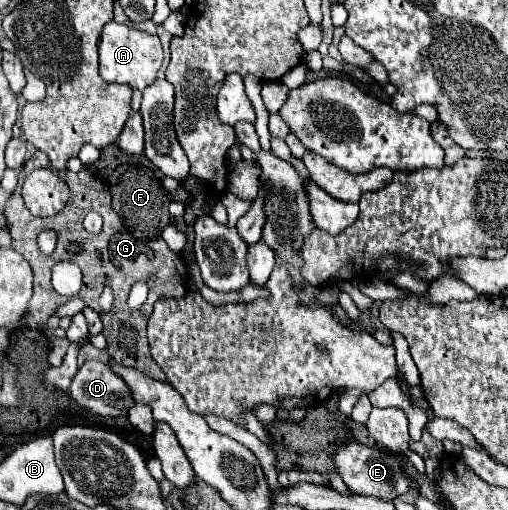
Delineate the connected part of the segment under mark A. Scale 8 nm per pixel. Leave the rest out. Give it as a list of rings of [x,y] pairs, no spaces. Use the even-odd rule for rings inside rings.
[[[115,20],[103,28],[99,42],[99,72],[103,80],[127,84],[135,90],[143,90],[147,88],[147,84],[151,84],[157,78],[157,70],[161,68],[161,62],[163,62],[163,50],[157,36],[129,28],[125,24],[117,24]]]

